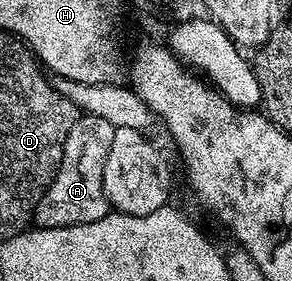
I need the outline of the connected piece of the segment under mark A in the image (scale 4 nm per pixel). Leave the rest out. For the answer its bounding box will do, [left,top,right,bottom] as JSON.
[33,114,115,227]

